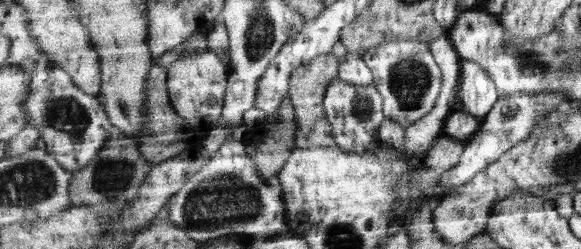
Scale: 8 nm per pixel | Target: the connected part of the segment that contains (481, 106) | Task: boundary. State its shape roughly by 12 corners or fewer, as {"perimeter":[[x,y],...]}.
{"perimeter":[[462,60],[457,95],[483,121],[500,98],[480,64]]}

